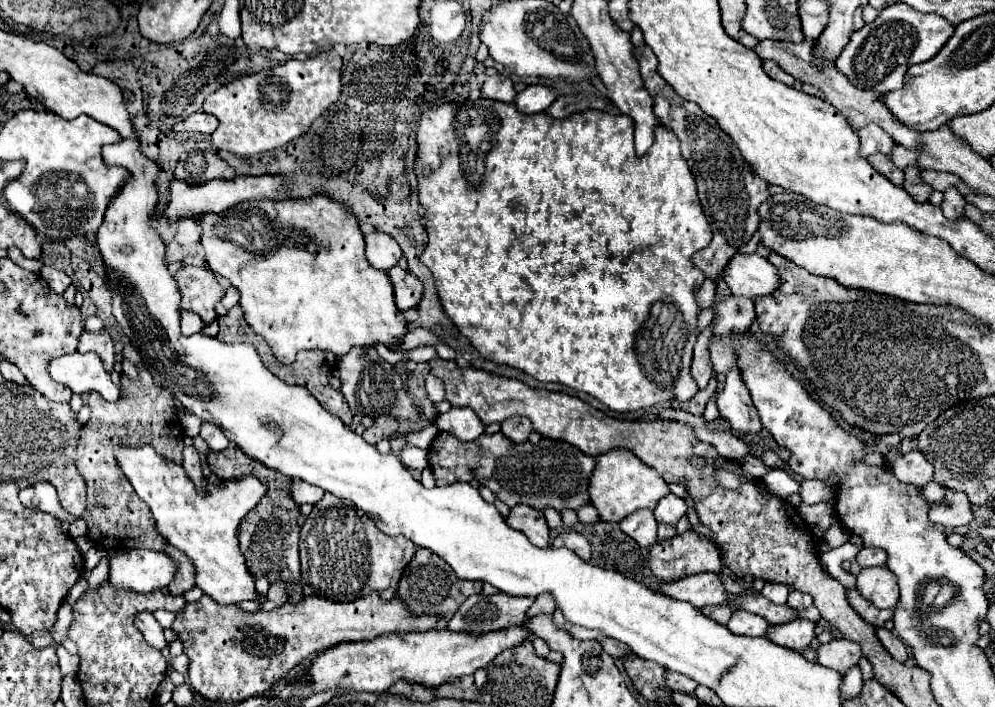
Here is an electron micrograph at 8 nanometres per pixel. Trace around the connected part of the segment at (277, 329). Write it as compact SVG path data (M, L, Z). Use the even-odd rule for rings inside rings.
M315 194L311 198L285 198L285 200L257 200L257 202L241 202L241 204L235 204L233 208L229 208L227 212L221 212L221 214L207 214L207 216L201 216L199 218L199 224L203 226L203 236L201 236L201 246L205 250L205 262L207 266L217 274L217 276L223 276L231 282L231 286L239 288L241 292L241 308L245 312L245 320L249 322L249 326L265 338L265 342L271 346L273 350L273 356L283 362L283 364L293 364L295 356L299 350L323 350L323 352L333 352L335 356L343 356L347 354L353 346L355 348L361 348L363 352L367 348L373 348L377 342L383 344L383 346L399 346L401 338L409 332L407 328L407 322L405 320L399 320L399 310L397 310L397 304L395 304L395 296L393 296L393 284L389 280L389 274L383 272L383 270L377 270L369 264L367 256L365 256L365 240L363 240L363 234L361 234L361 228L359 228L359 222L355 218L355 214L351 210L347 210L347 206L327 194ZM265 216L269 220L273 220L277 226L281 226L281 232L279 232L279 246L265 252L263 250L263 224L265 224Z

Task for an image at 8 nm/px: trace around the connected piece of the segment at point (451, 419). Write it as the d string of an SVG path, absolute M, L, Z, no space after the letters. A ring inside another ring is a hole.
M451 408L449 412L439 414L435 424L439 430L449 432L463 442L475 440L485 432L485 424L481 424L479 416L471 408Z

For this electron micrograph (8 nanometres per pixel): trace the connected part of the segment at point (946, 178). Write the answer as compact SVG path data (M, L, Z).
M925 170L925 172L923 172L923 180L925 180L927 184L931 184L935 190L941 190L941 192L943 192L945 188L949 188L949 186L955 186L962 194L974 193L970 187L961 182L959 176L952 173Z

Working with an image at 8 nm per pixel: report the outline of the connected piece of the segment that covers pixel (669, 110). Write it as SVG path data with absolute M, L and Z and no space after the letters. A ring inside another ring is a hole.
M647 44L635 48L635 60L639 64L643 84L653 96L653 112L657 114L661 124L669 126L681 140L681 154L695 176L699 200L713 230L713 240L707 248L693 254L693 264L705 274L705 278L717 284L731 256L737 254L739 248L743 248L751 240L759 226L757 208L763 200L771 196L767 190L767 182L755 176L755 172L745 164L743 156L739 154L735 142L719 128L719 124L711 116L703 114L699 106L681 100L677 92L673 92L673 86L669 86L657 74L655 54Z

